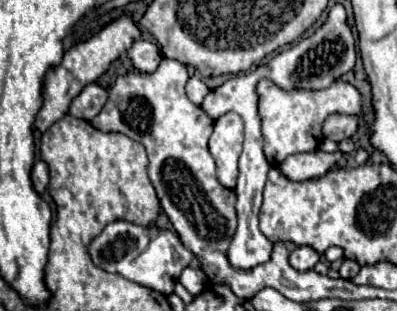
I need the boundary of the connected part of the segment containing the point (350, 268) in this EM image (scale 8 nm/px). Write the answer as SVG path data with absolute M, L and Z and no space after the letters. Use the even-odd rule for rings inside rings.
M344 259L344 265L342 265L342 269L340 269L342 279L352 279L352 277L358 275L358 271L360 271L360 265L358 265L356 261L352 261L352 259Z

